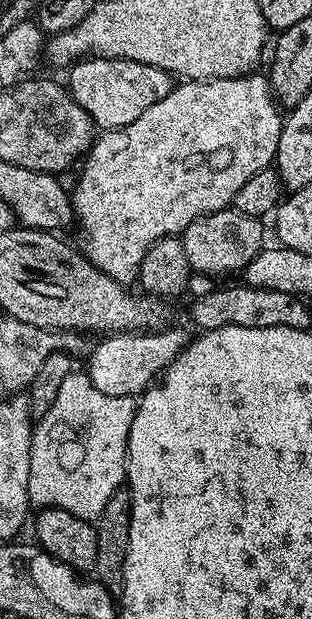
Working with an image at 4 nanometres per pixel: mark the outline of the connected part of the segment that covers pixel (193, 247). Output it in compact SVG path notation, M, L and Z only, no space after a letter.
M234 208L219 210L213 214L207 214L205 218L194 220L194 224L190 224L184 230L182 241L186 248L186 260L189 267L195 273L207 274L213 280L220 280L223 274L239 275L250 264L250 260L254 260L254 256L258 256L261 250L265 249L264 242L264 225L265 223L254 216L246 216L242 212L238 212Z

